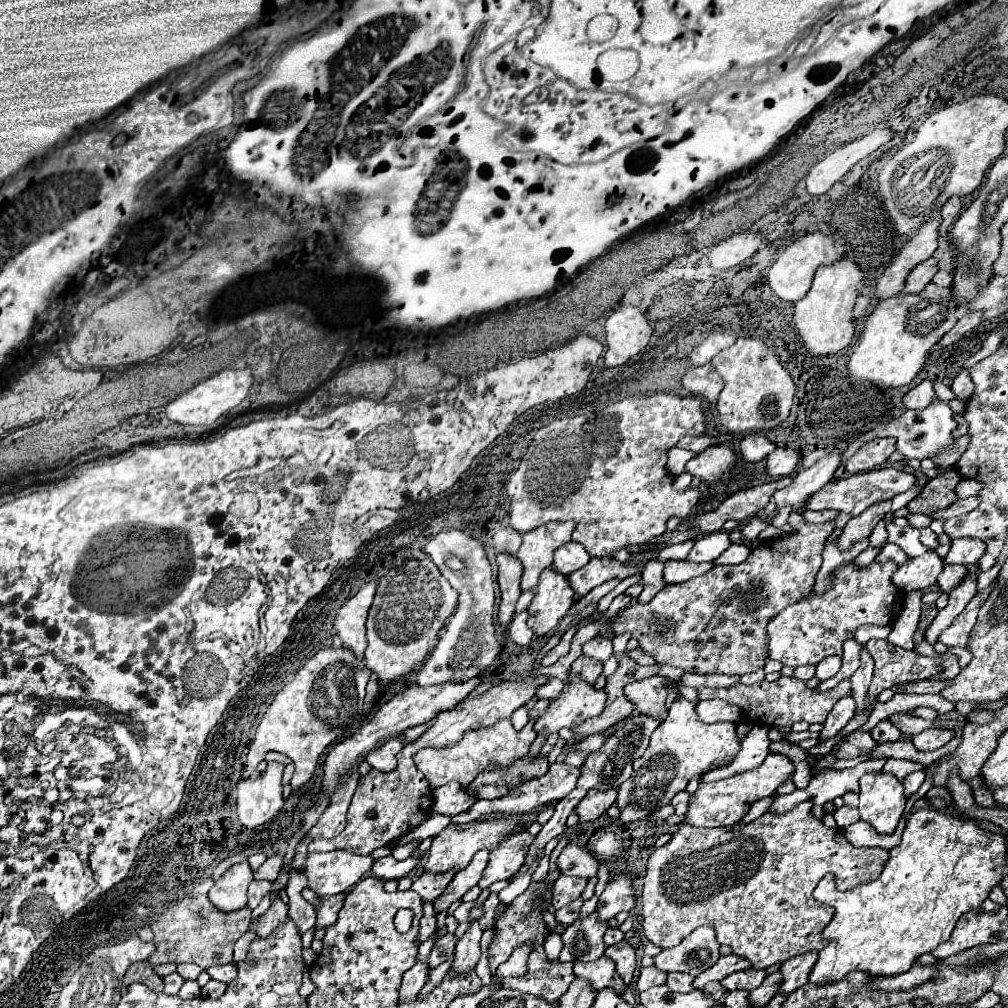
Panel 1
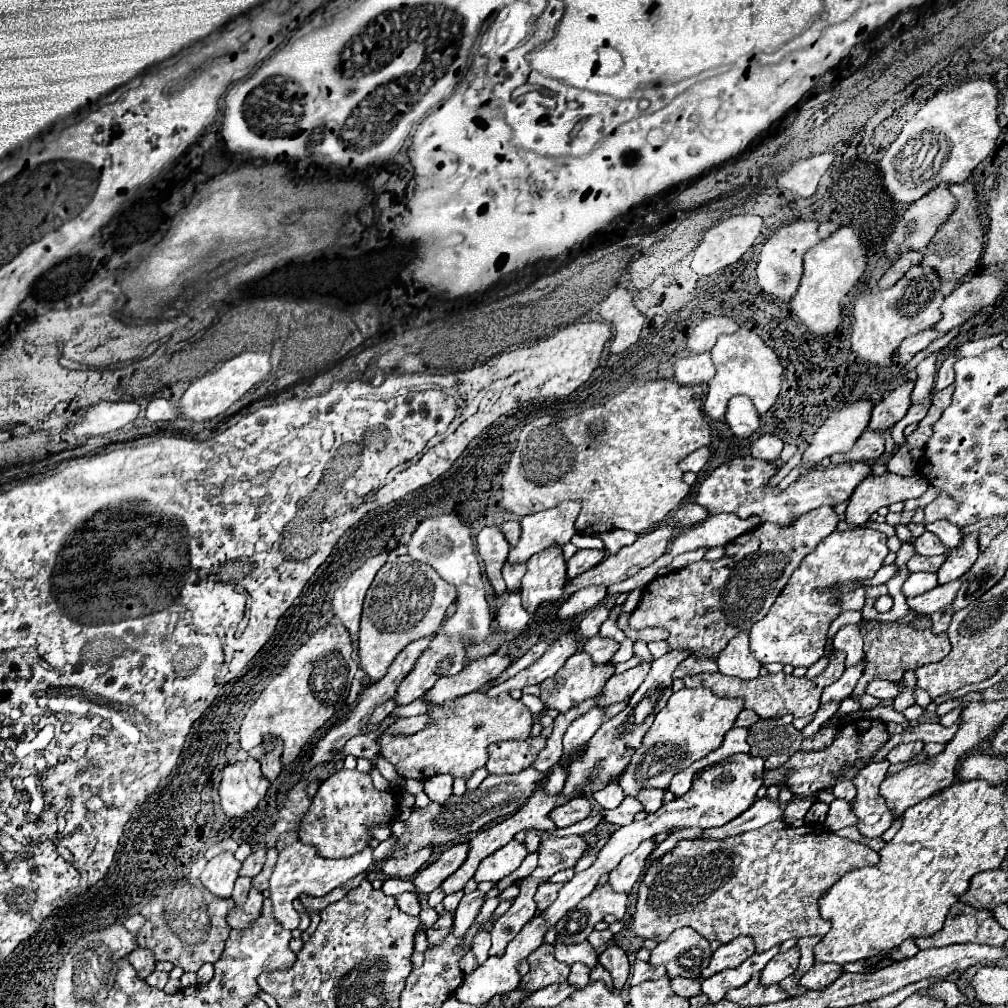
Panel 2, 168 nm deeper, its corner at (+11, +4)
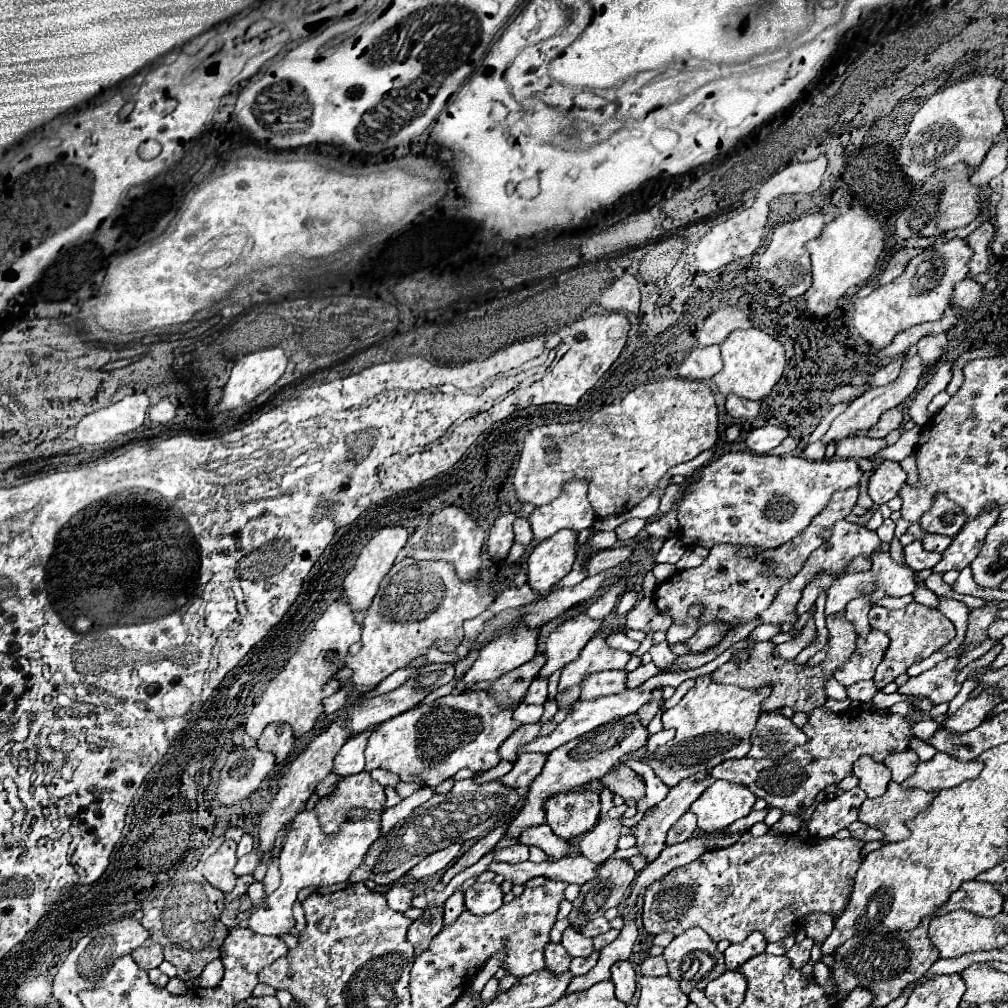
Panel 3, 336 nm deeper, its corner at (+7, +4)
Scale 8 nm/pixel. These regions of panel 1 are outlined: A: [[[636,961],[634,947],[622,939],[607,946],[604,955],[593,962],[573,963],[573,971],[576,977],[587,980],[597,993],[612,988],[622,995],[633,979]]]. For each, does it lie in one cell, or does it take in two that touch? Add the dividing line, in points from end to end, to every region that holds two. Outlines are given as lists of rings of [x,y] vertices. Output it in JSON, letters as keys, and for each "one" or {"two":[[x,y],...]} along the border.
{"A":{"two":[[603,955],[612,960],[615,971],[627,984]]}}

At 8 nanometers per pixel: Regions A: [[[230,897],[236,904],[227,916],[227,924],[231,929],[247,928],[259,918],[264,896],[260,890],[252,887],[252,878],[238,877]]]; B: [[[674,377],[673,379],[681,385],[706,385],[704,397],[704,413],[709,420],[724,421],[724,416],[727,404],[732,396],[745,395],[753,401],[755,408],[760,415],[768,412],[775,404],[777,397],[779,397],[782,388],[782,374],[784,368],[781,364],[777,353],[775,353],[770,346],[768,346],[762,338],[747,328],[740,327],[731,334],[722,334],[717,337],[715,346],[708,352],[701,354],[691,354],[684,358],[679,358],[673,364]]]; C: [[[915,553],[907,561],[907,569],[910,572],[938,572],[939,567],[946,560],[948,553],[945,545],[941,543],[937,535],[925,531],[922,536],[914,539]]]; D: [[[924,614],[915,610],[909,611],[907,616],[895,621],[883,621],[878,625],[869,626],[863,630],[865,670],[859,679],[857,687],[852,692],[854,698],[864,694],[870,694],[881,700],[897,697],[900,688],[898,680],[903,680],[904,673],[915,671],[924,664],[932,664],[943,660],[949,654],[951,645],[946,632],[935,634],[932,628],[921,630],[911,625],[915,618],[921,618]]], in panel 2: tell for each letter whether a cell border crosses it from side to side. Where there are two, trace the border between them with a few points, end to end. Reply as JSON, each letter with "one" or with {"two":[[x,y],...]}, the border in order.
{"A":{"two":[[252,887],[246,893],[245,900],[236,905]]},"B":{"two":[[710,351],[715,372],[706,385]]},"C":{"two":[[915,553],[921,555],[945,554]]},"D":{"two":[[897,683],[889,679],[872,679],[863,688],[864,693]]}}

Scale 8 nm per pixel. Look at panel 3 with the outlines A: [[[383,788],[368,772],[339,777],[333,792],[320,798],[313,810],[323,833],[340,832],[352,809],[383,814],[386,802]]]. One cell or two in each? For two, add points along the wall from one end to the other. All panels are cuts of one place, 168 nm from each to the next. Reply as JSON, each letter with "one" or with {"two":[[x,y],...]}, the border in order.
{"A":"one"}

